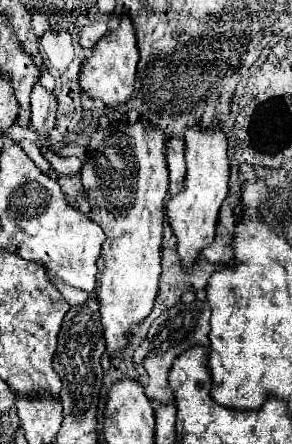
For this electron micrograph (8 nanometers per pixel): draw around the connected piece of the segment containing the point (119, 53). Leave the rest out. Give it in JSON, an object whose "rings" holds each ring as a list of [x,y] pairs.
{"rings":[[[120,18],[120,28],[116,32],[110,32],[106,38],[102,38],[90,58],[82,64],[82,70],[78,74],[78,84],[84,94],[88,94],[92,100],[102,100],[106,106],[116,108],[118,104],[124,104],[130,100],[130,94],[134,90],[134,76],[136,76],[136,64],[138,64],[138,48],[136,48],[136,36],[130,18]]]}

